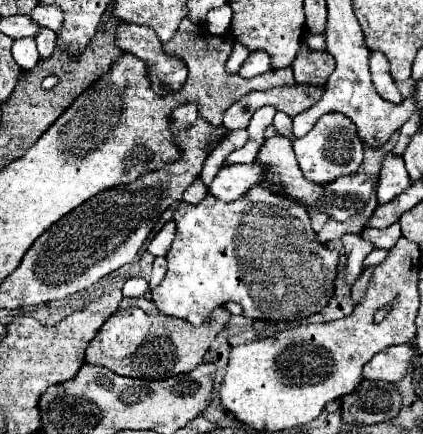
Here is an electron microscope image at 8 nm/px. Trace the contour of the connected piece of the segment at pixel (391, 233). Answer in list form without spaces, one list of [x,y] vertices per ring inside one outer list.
[[[394,223],[386,229],[374,229],[374,227],[366,227],[362,231],[362,237],[372,241],[374,249],[392,249],[396,245],[396,241],[402,237],[400,233],[400,225]]]

